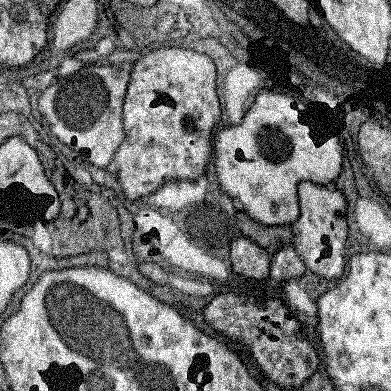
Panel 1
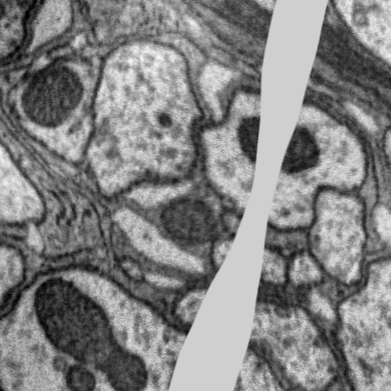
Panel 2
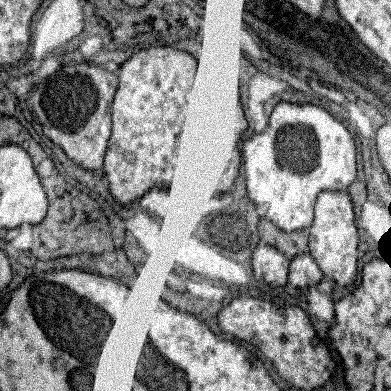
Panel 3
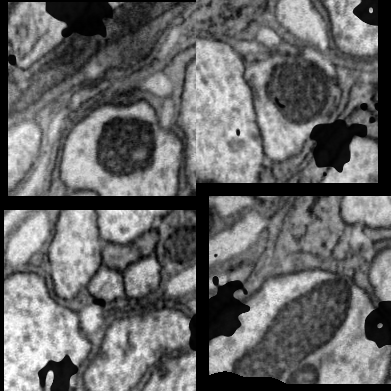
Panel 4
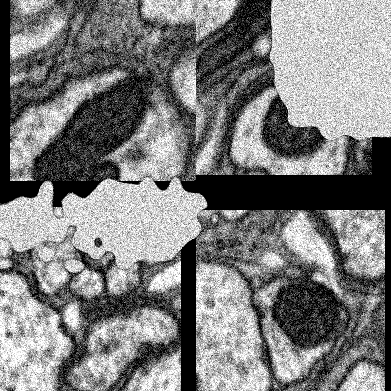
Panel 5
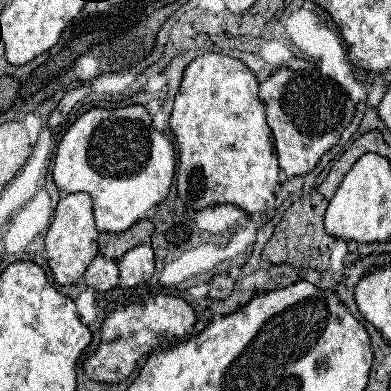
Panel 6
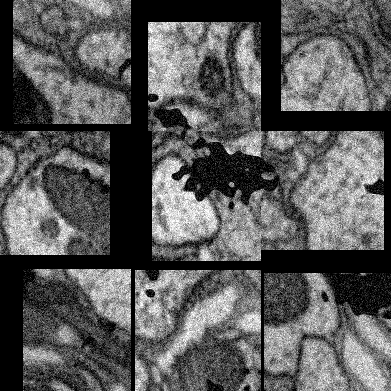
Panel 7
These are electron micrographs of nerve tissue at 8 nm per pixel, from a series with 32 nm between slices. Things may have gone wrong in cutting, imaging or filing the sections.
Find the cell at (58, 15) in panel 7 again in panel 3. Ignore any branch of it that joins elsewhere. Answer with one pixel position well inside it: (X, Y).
(174, 281)

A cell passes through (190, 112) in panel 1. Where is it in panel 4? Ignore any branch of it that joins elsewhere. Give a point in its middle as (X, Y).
(211, 135)

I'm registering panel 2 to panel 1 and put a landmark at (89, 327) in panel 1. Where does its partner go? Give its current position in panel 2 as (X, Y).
(72, 323)

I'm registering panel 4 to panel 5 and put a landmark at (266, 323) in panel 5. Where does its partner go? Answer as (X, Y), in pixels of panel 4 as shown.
(259, 100)

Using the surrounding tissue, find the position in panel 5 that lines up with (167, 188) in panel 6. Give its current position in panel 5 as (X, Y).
(343, 167)

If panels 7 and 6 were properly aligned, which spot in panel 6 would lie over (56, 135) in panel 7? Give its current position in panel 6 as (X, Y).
(313, 272)

